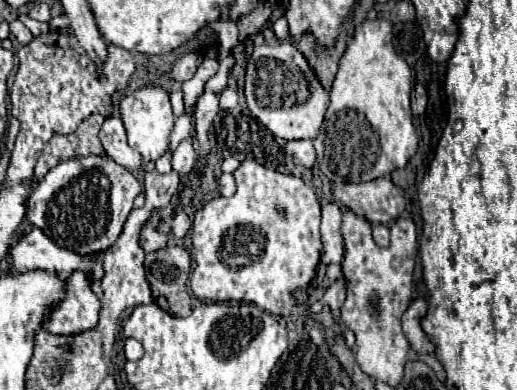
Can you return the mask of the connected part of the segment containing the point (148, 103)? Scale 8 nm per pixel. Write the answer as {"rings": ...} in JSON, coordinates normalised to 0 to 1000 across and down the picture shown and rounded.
{"rings":[[[288,221],[288,226],[261,231],[246,251],[234,256],[230,282],[234,282],[234,308],[242,318],[242,333],[246,333],[250,374],[273,395],[280,421],[300,415],[304,405],[311,405],[327,385],[327,344],[335,333],[338,297],[331,287],[327,241],[315,226]]]}

